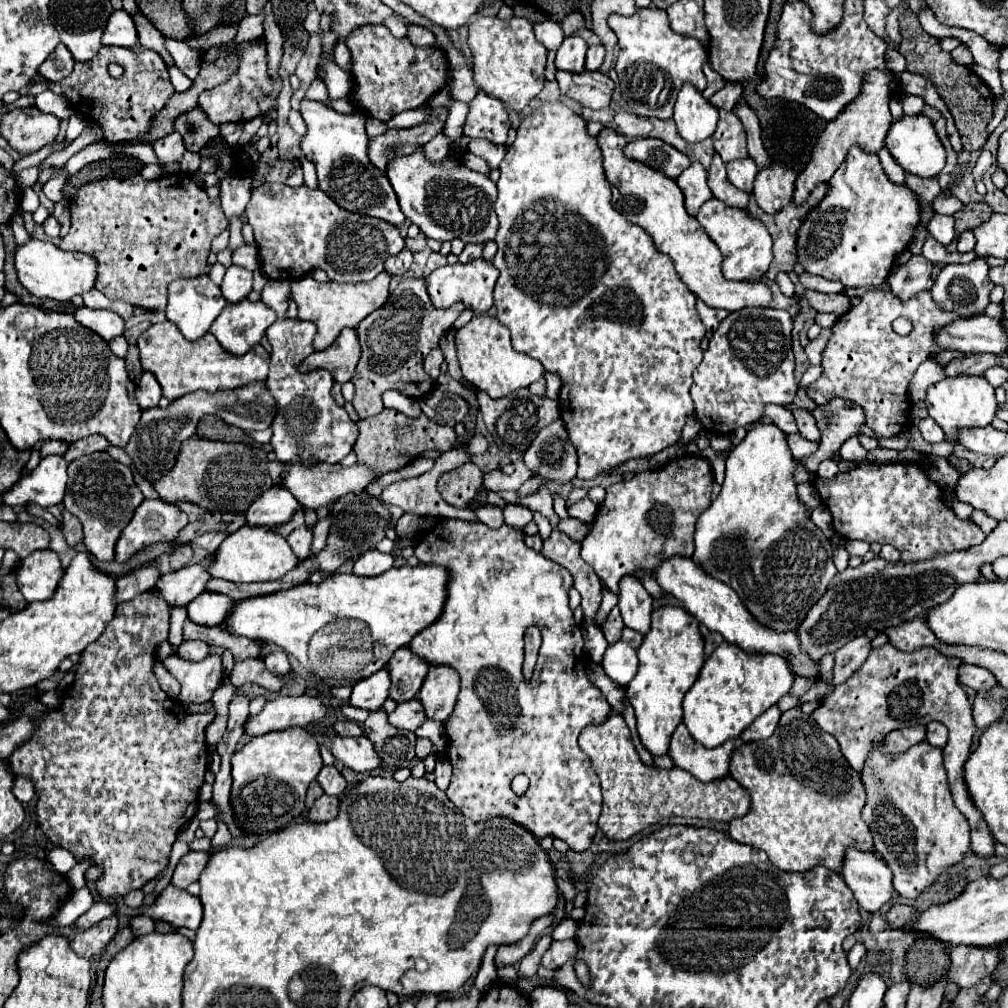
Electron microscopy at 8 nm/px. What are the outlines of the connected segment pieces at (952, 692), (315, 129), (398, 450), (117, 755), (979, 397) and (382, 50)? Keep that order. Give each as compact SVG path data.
M887 642L881 648L873 648L863 666L821 700L819 708L813 712L813 718L825 732L837 738L843 756L857 772L863 770L871 744L883 740L891 730L899 726L929 724L933 720L943 722L949 728L949 744L943 748L943 754L953 800L971 826L971 850L985 858L993 856L995 840L991 838L991 830L983 820L983 814L971 800L965 784L963 766L971 754L971 738L977 728L971 716L967 692L963 690L963 686L959 686L959 682L955 682L959 666L961 660L957 656L945 656L935 648L901 652L891 642Z
M303 102L301 114L307 124L307 134L301 140L301 152L315 164L319 188L349 212L359 212L381 218L393 226L401 226L405 222L405 214L401 212L391 182L387 174L367 158L369 138L365 132L365 120L357 114L341 114L325 102Z
M383 410L375 418L357 420L357 428L359 428L359 438L355 442L353 452L357 454L357 460L363 462L375 476L401 470L429 450L437 450L443 454L451 450L457 440L457 434L451 426L439 426L433 420L429 420L425 414L421 414L419 418L407 418L401 412Z
M147 590L147 592L139 594L139 596L135 596L133 600L121 602L119 610L115 610L115 618L107 624L107 630L103 630L103 634L81 652L81 662L79 662L79 668L75 672L75 682L67 690L61 706L59 708L49 708L49 706L45 706L39 700L31 700L25 706L21 706L19 710L15 710L15 718L29 716L29 720L35 726L33 736L25 744L21 744L19 748L13 750L9 762L11 762L11 768L13 768L15 774L31 778L33 784L35 784L35 792L37 792L37 806L35 806L37 824L43 830L45 838L51 840L55 846L67 848L69 852L73 852L73 856L77 860L81 860L85 856L91 856L95 860L95 864L99 864L103 868L103 876L97 882L97 890L99 890L99 894L103 898L125 896L127 892L145 886L149 880L153 880L157 874L161 874L167 868L169 852L171 852L173 842L177 840L177 834L197 814L199 788L205 782L205 772L207 772L205 728L213 722L215 710L197 712L197 714L183 714L183 710L179 710L179 706L175 706L175 702L171 702L171 710L163 708L165 704L163 704L163 700L159 696L165 696L165 692L159 688L159 682L157 682L157 678L153 674L153 666L155 666L155 660L157 660L157 646L161 642L165 642L167 636L169 636L169 606L167 606L167 602L165 602L165 598L161 594L157 594L155 590Z
M959 374L953 378L943 378L937 384L931 384L927 388L925 406L929 410L929 416L943 428L947 440L955 442L955 432L959 428L969 426L989 426L997 412L997 400L995 400L995 388L983 378L983 376L967 376Z
M361 26L345 44L353 54L355 98L371 110L373 118L389 120L403 110L427 104L427 100L447 84L447 58L439 48L417 48L409 38L395 38L387 26Z

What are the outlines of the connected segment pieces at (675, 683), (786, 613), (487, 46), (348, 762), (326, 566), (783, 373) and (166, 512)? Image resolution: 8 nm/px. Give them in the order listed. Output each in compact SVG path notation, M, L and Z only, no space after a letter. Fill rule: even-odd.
M661 606L657 610L653 610L653 622L651 622L651 630L643 636L641 646L637 648L637 658L639 658L639 670L635 674L635 678L627 684L627 700L631 702L631 706L635 708L635 718L637 718L637 732L639 738L643 742L643 746L653 754L665 754L669 748L669 738L673 734L673 730L677 728L677 724L683 718L683 696L685 692L693 686L693 682L699 676L699 670L705 662L705 640L699 632L699 622L687 614L687 610L679 608L679 606Z
M757 424L747 432L743 442L731 450L721 492L699 516L695 530L693 558L703 564L707 574L727 582L753 618L775 632L797 632L807 610L827 592L831 580L837 576L829 538L807 516L807 508L797 494L795 468L797 462L791 456L787 434L775 424Z
M479 16L469 24L469 40L473 54L473 74L477 88L485 90L493 98L505 102L511 110L521 112L535 98L545 82L547 48L535 40L533 22L513 16L511 20L499 20L497 16Z
M333 734L329 740L331 740L331 746L329 746L331 754L347 768L355 772L371 772L379 766L379 756L373 750L373 744L365 736L345 738L345 736Z
M363 490L363 492L349 492L349 494L341 496L339 500L335 500L333 506L331 506L329 518L331 518L331 530L329 530L329 538L327 538L325 548L321 552L305 558L295 570L291 570L291 574L285 574L281 580L259 582L259 584L255 584L255 582L253 584L239 584L239 582L227 582L227 580L211 578L205 586L205 590L221 592L221 594L227 594L229 598L239 600L239 598L249 598L249 596L255 596L255 594L271 594L275 590L285 590L285 588L303 584L303 582L309 580L309 574L313 570L323 570L323 572L329 572L329 574L337 572L347 560L355 560L361 554L365 554L369 550L375 550L375 546L385 538L385 530L391 522L391 512L381 502L381 498L369 496Z
M743 308L731 312L719 328L713 332L709 340L709 348L705 350L703 362L695 368L691 398L695 402L695 416L701 420L703 428L709 434L731 434L739 426L747 426L749 422L763 416L763 404L773 402L787 406L793 402L795 392L799 388L795 380L795 356L791 348L791 330L793 318L787 310L777 308Z
M145 500L125 526L115 544L115 562L129 560L137 550L153 542L167 542L175 538L175 526L185 526L187 514L175 504L163 500Z

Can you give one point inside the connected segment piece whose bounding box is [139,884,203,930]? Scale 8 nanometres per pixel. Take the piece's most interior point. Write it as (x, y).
(178, 907)

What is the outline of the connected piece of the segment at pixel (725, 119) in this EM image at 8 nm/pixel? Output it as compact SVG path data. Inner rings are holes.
M719 110L719 124L713 134L715 138L715 152L723 158L723 162L731 162L735 158L747 158L747 134L743 122L735 112Z

